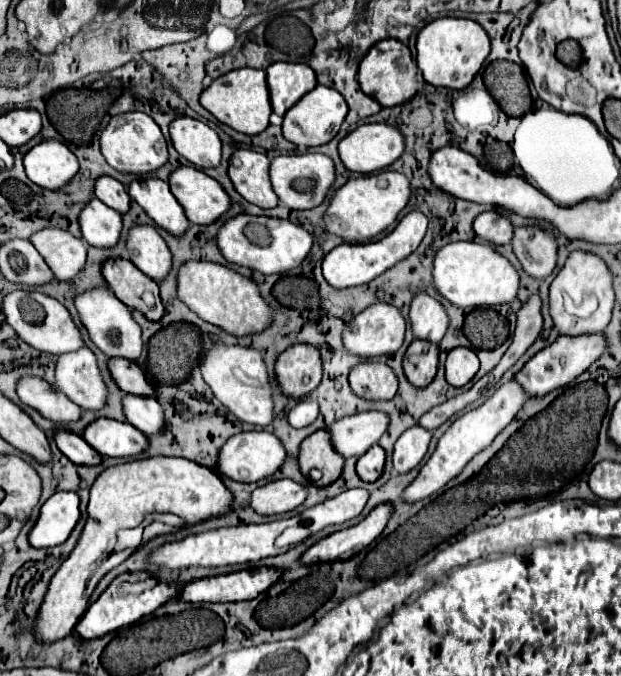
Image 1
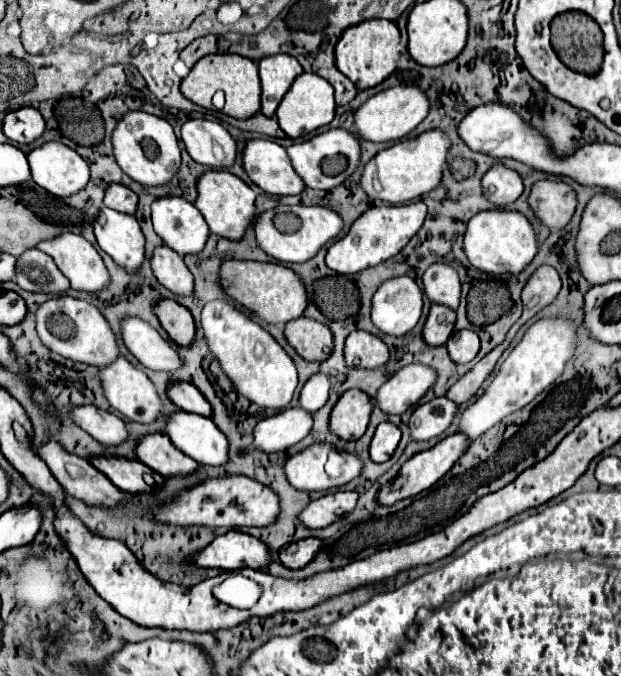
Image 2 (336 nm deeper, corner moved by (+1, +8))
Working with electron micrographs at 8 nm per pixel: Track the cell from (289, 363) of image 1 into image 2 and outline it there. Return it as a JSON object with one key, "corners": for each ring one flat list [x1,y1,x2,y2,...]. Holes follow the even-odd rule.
{"corners":[[298,317,286,323,284,337,306,361,326,361,334,347,330,329,308,317]]}

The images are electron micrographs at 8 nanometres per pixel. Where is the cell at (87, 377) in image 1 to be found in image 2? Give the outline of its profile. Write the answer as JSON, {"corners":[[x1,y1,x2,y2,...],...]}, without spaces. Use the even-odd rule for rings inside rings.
{"corners":[[118,357,116,361,112,361,112,365,104,365,104,369,100,369,100,381,102,381,102,391,108,403,116,411,120,411,126,419,140,421,140,423,152,423,156,417,160,417,162,401,152,381,142,371,132,367,124,357]]}

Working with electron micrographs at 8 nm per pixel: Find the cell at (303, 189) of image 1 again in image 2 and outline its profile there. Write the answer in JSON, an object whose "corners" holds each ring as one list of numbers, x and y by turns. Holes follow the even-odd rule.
{"corners":[[330,129,308,141,294,143,286,151,288,151,294,171,298,173,298,177,302,177,304,185,310,189,322,189,322,191,334,189,340,183,344,183,354,173,354,169,358,167,358,161,360,161,358,137,344,129]]}

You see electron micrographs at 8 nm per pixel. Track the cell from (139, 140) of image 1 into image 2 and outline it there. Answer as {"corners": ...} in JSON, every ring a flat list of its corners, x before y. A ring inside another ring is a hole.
{"corners":[[128,111,112,133,114,157,120,169,142,185,164,185,180,167,180,145,172,131,172,125,156,115,144,111]]}

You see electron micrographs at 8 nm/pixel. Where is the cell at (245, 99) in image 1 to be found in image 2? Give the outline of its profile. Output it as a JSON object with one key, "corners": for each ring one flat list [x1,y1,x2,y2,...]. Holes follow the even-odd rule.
{"corners":[[206,55,202,57,188,73,188,77,182,81,180,91,186,99,192,103,212,109,212,95,222,89,226,93,226,105,224,113,236,119,248,119,260,111,260,79,258,79,258,65,254,61,248,61,246,57,238,55]]}

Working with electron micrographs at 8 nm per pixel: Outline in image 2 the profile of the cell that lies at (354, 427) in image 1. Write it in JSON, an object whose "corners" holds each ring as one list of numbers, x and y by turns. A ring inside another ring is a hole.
{"corners":[[408,365,394,373,376,393,374,405,388,415,402,415,434,385,436,371,426,365]]}

